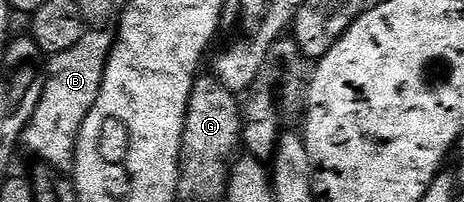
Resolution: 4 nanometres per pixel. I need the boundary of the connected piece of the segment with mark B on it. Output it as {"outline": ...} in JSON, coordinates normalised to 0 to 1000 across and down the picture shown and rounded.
{"outline":[[[207,134],[188,149],[177,193],[138,262],[106,287],[99,332],[99,421],[88,500],[50,673],[50,713],[101,822],[131,856],[151,856],[164,797],[164,718],[172,639],[194,540],[203,530],[226,332],[248,213],[248,149],[237,134]]]}

